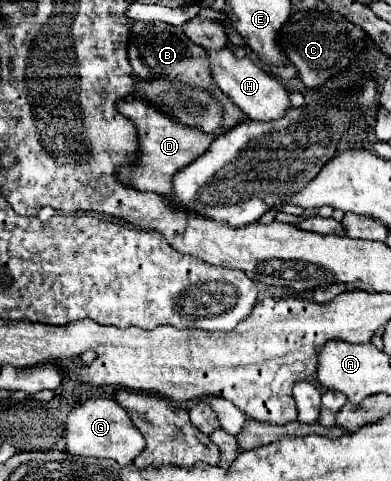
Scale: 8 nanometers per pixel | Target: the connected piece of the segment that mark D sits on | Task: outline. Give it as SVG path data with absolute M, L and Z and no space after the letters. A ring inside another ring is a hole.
M123 100L119 102L119 112L133 120L139 132L139 162L121 168L119 170L119 180L123 184L131 184L133 188L141 190L141 192L155 192L155 194L169 194L171 192L171 180L175 176L175 172L179 172L179 168L185 168L187 164L191 164L197 156L201 156L203 152L207 152L207 148L211 146L211 142L217 138L215 136L207 136L205 132L199 132L199 128L191 128L191 126L183 126L175 120L171 120L167 114L163 114L161 110L157 110L155 106L143 102L143 100Z

